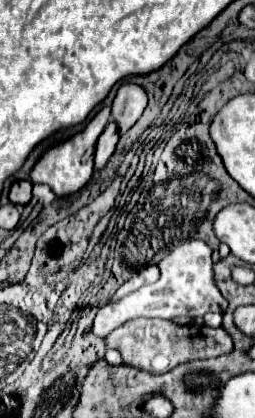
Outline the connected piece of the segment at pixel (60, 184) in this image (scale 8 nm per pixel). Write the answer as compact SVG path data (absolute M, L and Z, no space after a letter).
M103 108L99 110L93 120L85 126L85 130L81 130L79 134L71 136L69 140L49 148L41 158L39 162L35 164L33 172L31 172L31 182L33 184L47 184L59 198L63 196L69 196L69 194L75 194L79 192L93 176L93 152L95 152L95 142L97 138L101 136L101 132L105 130L109 122L109 108Z

